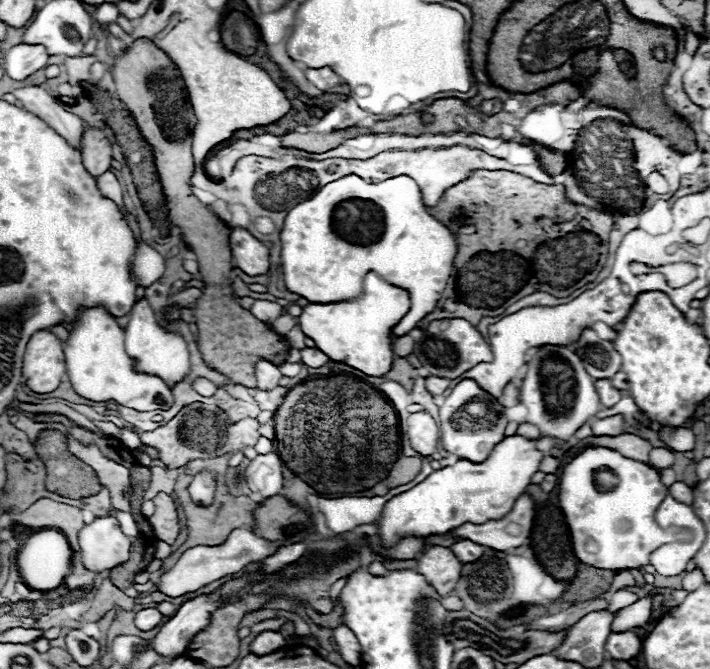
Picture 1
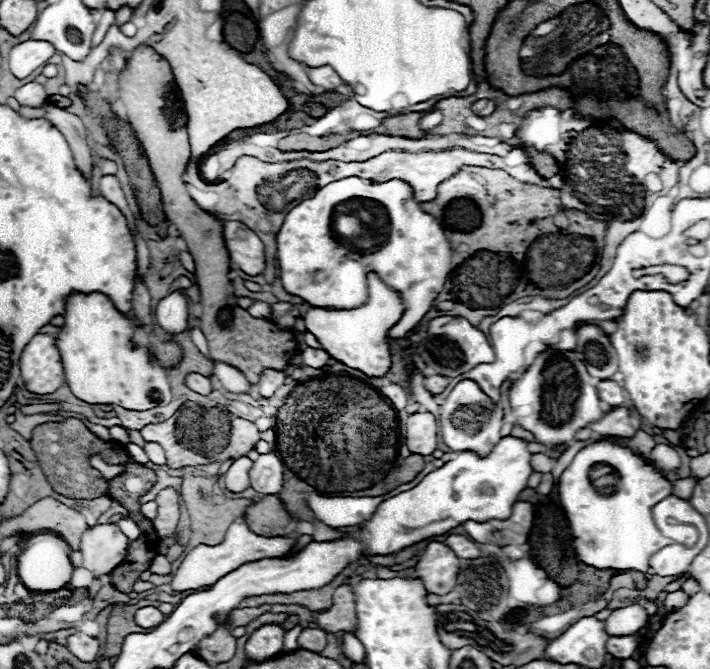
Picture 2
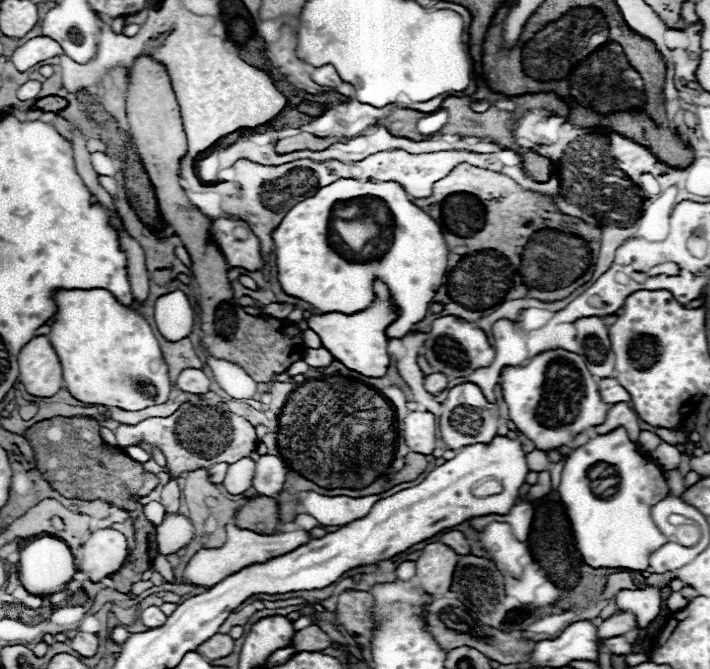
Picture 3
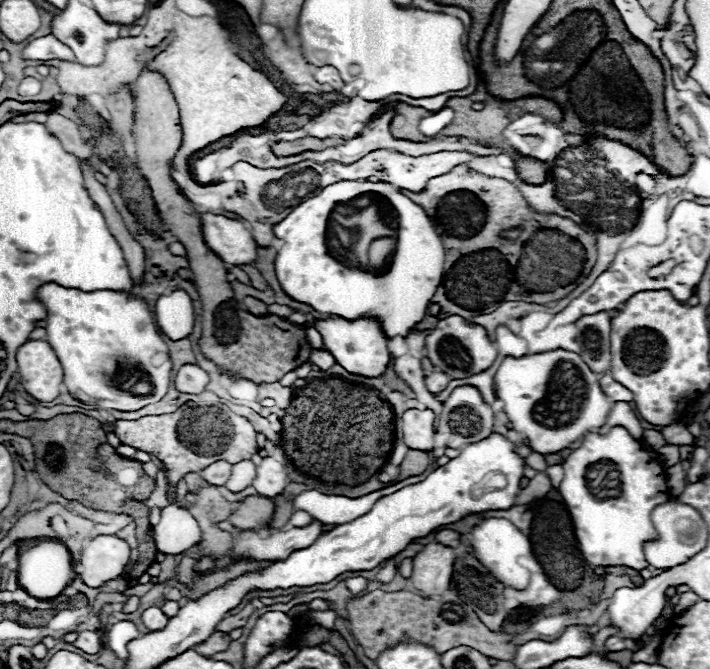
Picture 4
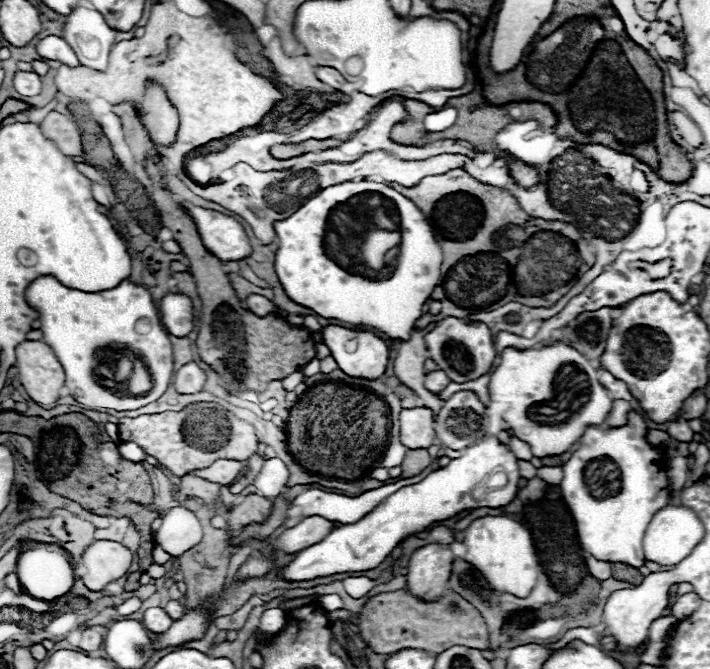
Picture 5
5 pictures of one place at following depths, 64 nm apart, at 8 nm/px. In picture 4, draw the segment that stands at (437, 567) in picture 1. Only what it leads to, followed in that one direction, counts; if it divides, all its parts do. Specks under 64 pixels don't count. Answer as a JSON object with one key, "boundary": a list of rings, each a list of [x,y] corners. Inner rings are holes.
{"boundary":[[[426,544],[422,552],[412,558],[410,582],[424,596],[440,596],[450,586],[456,554],[444,544]]]}

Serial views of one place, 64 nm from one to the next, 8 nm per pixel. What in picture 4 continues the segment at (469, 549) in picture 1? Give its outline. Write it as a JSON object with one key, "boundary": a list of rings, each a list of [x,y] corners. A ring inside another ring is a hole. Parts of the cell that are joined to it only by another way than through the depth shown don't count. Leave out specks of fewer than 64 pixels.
{"boundary":[[[438,530],[434,536],[436,536],[436,540],[440,544],[450,544],[450,548],[460,544],[460,534],[454,532],[454,530]]]}

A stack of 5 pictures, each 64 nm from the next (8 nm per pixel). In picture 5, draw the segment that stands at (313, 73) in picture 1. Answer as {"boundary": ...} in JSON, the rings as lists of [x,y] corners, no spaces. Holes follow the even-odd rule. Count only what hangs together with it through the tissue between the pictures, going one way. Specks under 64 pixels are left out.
{"boundary":[[[320,66],[320,68],[316,68],[316,76],[318,76],[318,80],[322,80],[324,84],[328,84],[328,86],[330,86],[330,88],[334,88],[334,90],[340,90],[340,88],[342,88],[342,84],[346,84],[344,76],[342,76],[336,68]]]}

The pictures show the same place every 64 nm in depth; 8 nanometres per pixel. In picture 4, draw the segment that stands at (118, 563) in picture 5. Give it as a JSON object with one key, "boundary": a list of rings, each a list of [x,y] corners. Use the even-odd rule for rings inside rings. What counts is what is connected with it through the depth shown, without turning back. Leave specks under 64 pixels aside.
{"boundary":[[[116,536],[92,538],[80,558],[80,576],[86,586],[100,588],[104,582],[124,574],[130,564],[130,548]]]}

